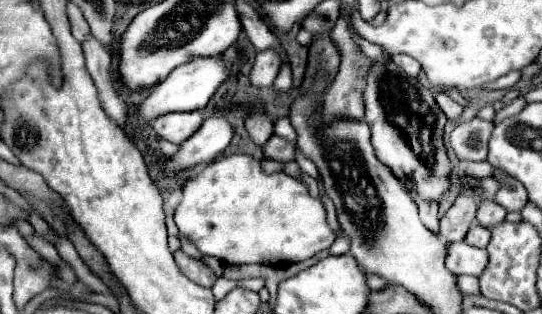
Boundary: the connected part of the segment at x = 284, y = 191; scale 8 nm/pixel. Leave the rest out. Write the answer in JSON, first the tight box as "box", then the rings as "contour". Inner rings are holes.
{"box":[175,155,335,265],"contour":[[[227,155],[209,163],[199,175],[189,179],[183,185],[181,203],[175,209],[175,223],[179,233],[193,243],[203,255],[217,257],[227,265],[243,265],[243,263],[261,263],[261,265],[291,265],[313,257],[317,251],[329,249],[335,241],[335,233],[327,223],[325,207],[319,199],[311,197],[307,187],[287,175],[287,173],[263,173],[257,159],[249,155]]]}

